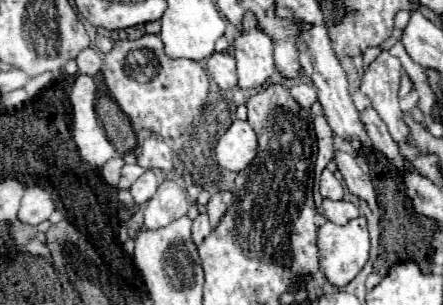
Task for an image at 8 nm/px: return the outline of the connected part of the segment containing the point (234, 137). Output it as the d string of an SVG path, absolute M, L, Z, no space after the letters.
M234 120L216 144L216 162L232 172L242 172L256 156L256 134L244 120Z

